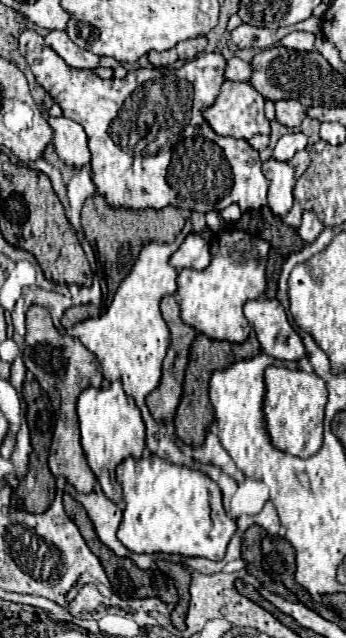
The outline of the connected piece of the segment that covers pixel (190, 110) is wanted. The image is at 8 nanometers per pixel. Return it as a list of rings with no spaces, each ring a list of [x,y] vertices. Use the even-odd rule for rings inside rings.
[[[27,35],[19,41],[19,51],[23,53],[23,57],[29,61],[29,67],[37,79],[37,83],[51,95],[51,99],[63,109],[63,115],[77,121],[85,133],[87,133],[87,139],[89,139],[89,149],[91,149],[91,171],[93,171],[93,183],[97,187],[97,191],[107,199],[107,203],[111,207],[129,207],[129,209],[147,209],[147,207],[153,207],[153,209],[163,209],[167,205],[173,205],[173,207],[179,207],[179,209],[191,209],[191,211],[223,211],[225,207],[229,207],[231,203],[237,203],[241,207],[241,211],[247,211],[247,209],[259,209],[267,203],[267,187],[269,187],[269,181],[265,179],[265,175],[261,173],[261,161],[259,161],[259,153],[243,139],[233,139],[233,137],[219,137],[211,127],[209,123],[203,119],[203,109],[207,109],[209,105],[215,103],[217,95],[219,95],[219,89],[225,81],[225,59],[221,53],[203,53],[199,55],[197,59],[185,63],[181,69],[173,69],[173,67],[165,67],[165,69],[137,69],[137,71],[129,71],[125,79],[101,79],[97,77],[93,71],[87,71],[87,69],[71,69],[57,53],[53,53],[39,35]],[[185,83],[189,83],[189,87],[193,89],[193,101],[191,105],[185,105]]]

